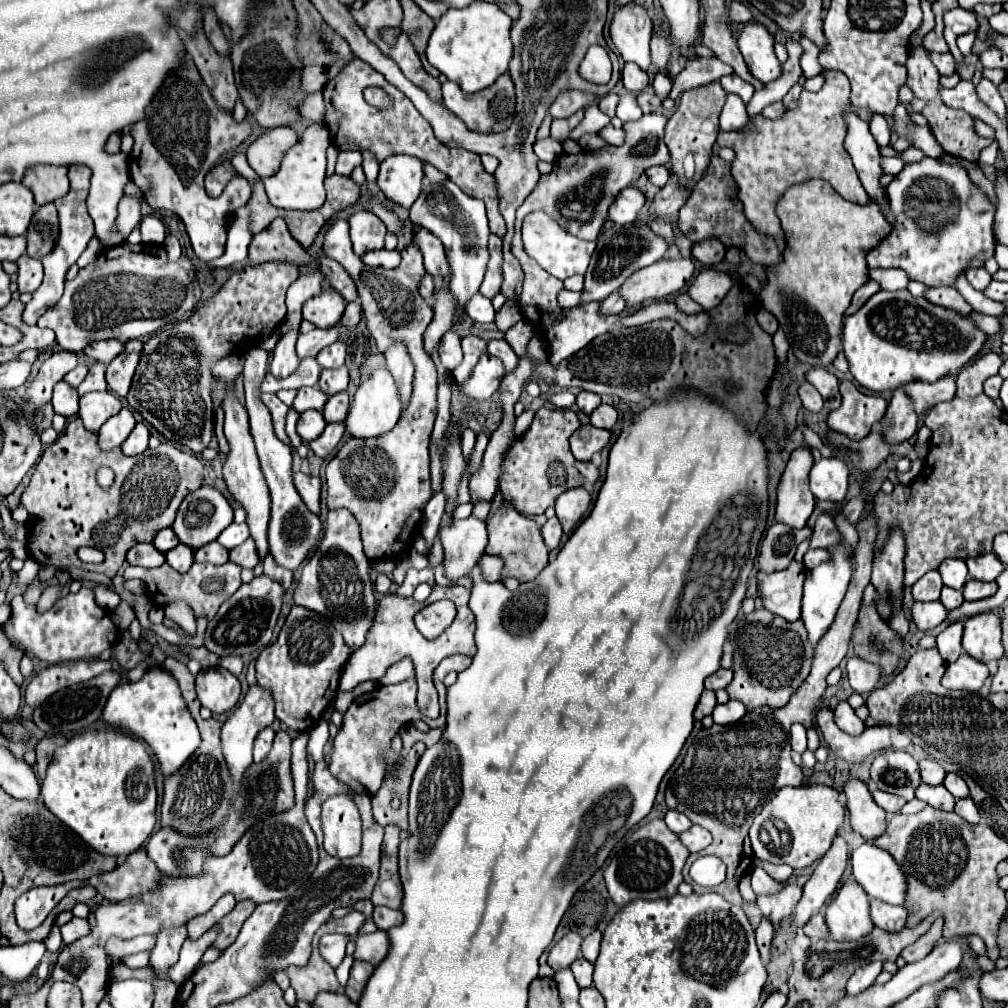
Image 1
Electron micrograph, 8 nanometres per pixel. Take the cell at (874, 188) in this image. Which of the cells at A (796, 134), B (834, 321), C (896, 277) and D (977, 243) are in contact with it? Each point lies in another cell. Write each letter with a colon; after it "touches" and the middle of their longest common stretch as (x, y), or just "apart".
A: touches (849, 154)
B: touches (882, 213)
C: apart
D: touches (891, 206)

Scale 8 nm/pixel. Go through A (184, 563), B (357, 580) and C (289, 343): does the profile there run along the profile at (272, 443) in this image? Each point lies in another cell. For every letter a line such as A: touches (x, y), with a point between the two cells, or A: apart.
A: apart
B: touches (313, 548)
C: touches (268, 361)

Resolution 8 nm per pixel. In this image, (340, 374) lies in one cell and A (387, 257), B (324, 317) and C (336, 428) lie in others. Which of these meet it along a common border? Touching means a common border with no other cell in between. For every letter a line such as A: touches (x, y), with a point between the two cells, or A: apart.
A: apart
B: apart
C: apart

